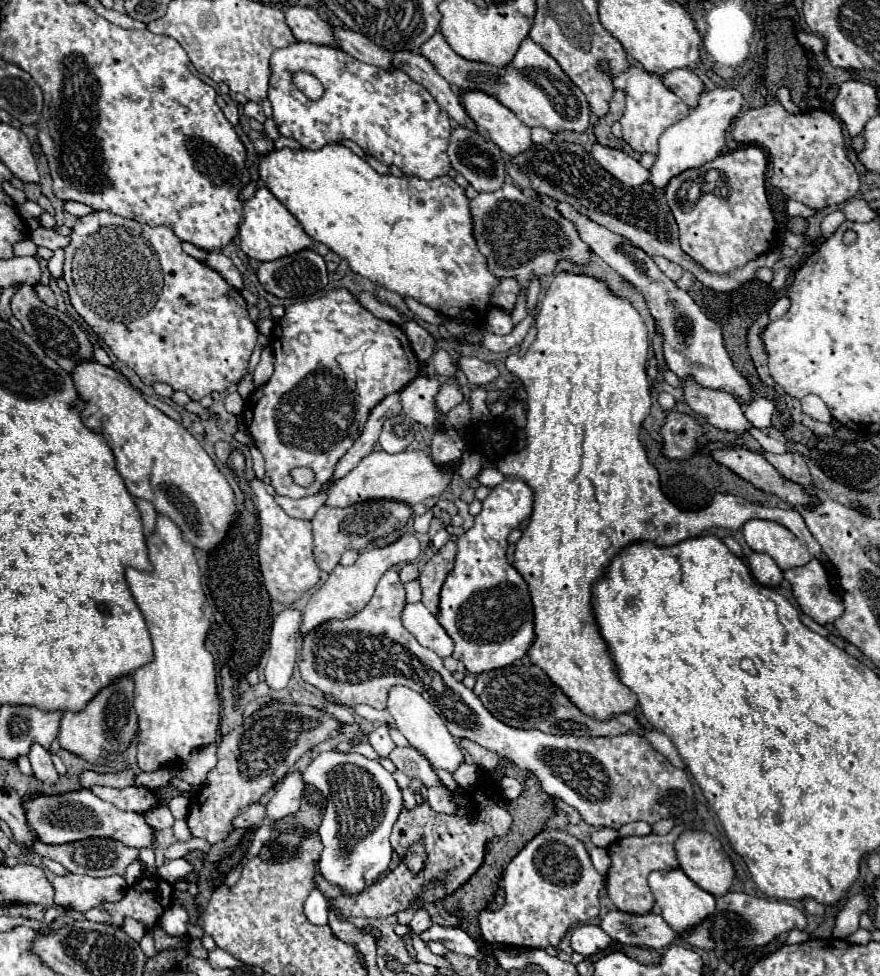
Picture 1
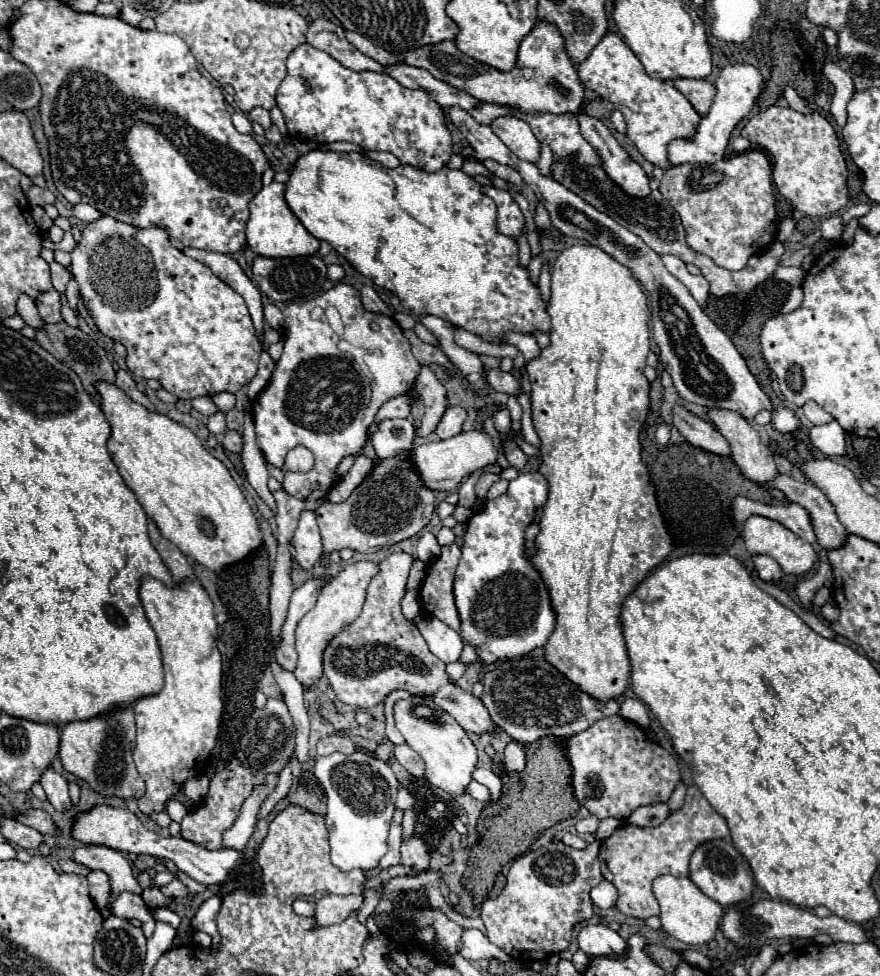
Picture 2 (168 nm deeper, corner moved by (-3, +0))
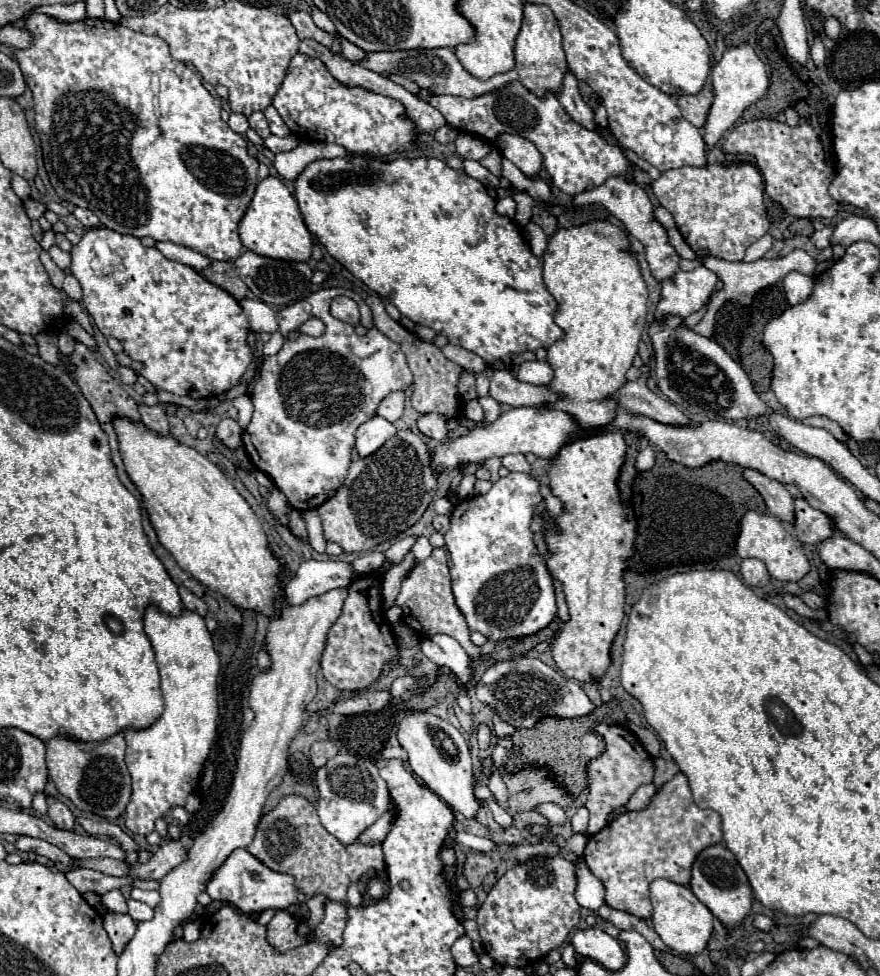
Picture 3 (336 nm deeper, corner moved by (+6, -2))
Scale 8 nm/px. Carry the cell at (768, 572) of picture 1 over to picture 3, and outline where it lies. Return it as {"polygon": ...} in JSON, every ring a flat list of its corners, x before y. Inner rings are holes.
{"polygon":[[744,558,740,564,740,572,742,572,742,580,748,586,766,586,770,582,770,574,762,560]]}

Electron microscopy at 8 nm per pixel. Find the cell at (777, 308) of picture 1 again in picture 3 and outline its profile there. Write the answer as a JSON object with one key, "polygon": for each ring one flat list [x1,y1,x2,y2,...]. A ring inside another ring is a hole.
{"polygon":[[790,272,784,278,782,284,784,284,784,294,786,294,788,304,796,306,796,304,804,302,810,296,814,280,810,276,804,276,804,274,798,274,798,272]]}

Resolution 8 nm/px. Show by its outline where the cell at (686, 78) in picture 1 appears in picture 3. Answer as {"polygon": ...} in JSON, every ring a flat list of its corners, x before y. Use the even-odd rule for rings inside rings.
{"polygon":[[700,90,698,94,682,94,676,96,676,102,688,122,692,122,696,128,702,128,706,122,706,114,712,104,712,90]]}

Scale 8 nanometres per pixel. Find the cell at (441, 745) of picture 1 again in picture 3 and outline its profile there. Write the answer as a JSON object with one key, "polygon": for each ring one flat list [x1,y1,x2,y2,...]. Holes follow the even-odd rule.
{"polygon":[[406,712,398,724,396,736,400,746,408,752,412,772,452,810,458,810,464,818,472,818,480,802,472,794,472,756,462,732,430,712]]}

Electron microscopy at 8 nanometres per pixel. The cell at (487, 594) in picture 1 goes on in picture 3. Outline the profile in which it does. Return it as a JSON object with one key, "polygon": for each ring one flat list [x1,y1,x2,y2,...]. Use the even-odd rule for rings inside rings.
{"polygon":[[510,472,506,478,500,478,488,494,462,500,452,512,450,530,444,534,446,548,452,560,450,576,456,606,464,614,468,628,484,634,490,642,502,642,506,638,524,638,536,634,544,630,558,612,558,608,554,608,554,586,550,582,552,578,546,570,544,558,538,554,532,542,530,532,534,508,542,502,538,486,540,482,528,474]]}

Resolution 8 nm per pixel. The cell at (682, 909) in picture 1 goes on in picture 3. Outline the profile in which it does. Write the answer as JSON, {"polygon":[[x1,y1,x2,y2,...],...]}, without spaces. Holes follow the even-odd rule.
{"polygon":[[654,880,650,884,650,902,654,906,652,926,664,940,664,944,680,954,694,956,702,952,712,936,712,912,692,894,688,886,670,882,670,880]]}

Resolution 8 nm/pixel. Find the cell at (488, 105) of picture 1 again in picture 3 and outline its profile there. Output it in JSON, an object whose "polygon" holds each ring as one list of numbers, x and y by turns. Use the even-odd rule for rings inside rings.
{"polygon":[[498,134,496,148,504,158,514,162,526,176,536,176,542,166,542,156,536,146,518,134]]}

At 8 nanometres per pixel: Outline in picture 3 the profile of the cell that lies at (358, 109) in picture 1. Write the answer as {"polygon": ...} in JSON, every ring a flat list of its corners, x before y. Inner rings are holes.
{"polygon":[[302,52,290,60,286,78,276,92,272,106,290,132,306,136,306,142,334,142,352,154,370,156,388,156,418,148,418,130,414,120,408,118,402,102,374,94,372,90,362,90,360,86,342,86,318,58,310,58]]}

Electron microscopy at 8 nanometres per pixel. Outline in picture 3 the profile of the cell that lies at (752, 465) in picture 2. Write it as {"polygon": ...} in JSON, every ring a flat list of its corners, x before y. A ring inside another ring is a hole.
{"polygon":[[744,468,742,476,762,494,762,498,768,506,768,512,772,516,786,520,786,522,794,520,794,500,790,496,790,492,784,488,784,484,780,484,772,478,766,478,762,472,750,470,750,468]]}

